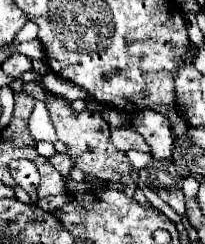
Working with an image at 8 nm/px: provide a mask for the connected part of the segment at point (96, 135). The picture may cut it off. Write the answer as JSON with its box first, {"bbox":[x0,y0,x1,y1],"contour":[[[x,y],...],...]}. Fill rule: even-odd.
{"bbox":[46,97,136,186],"contour":[[[48,97],[46,107],[50,111],[50,119],[56,127],[56,135],[62,143],[66,143],[68,147],[68,155],[72,157],[74,165],[78,169],[82,169],[86,175],[98,177],[106,183],[118,183],[118,181],[130,186],[135,186],[136,183],[130,175],[132,165],[126,159],[124,153],[116,151],[116,147],[112,145],[108,133],[110,127],[108,123],[102,119],[100,113],[90,113],[90,111],[82,111],[82,113],[72,113],[72,109],[68,107],[68,103],[60,97]]]}

